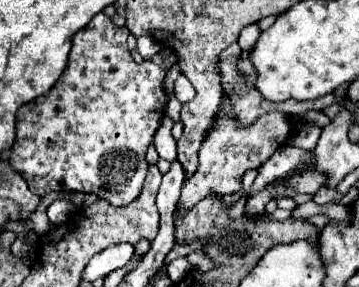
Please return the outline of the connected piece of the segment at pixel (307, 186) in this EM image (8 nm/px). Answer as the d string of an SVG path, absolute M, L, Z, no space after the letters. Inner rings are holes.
M303 171L299 175L293 175L289 179L285 179L285 185L275 189L275 199L277 197L293 197L295 193L315 193L319 187L323 187L327 183L327 177L321 175L321 173L315 173L315 171Z

